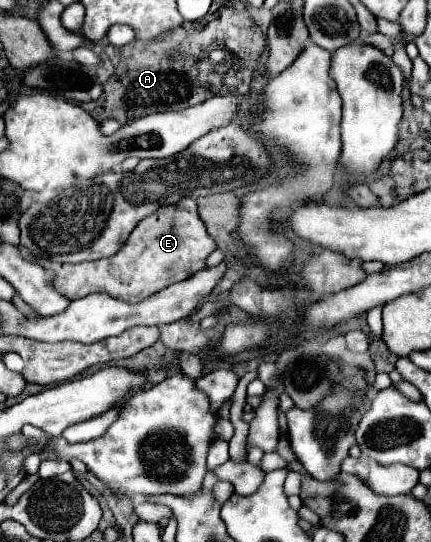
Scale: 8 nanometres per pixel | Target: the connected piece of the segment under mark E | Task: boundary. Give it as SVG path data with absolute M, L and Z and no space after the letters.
M184 197L176 205L164 205L162 209L154 211L150 217L142 219L140 225L130 233L126 245L122 245L120 253L110 259L96 259L86 263L54 263L54 261L40 261L44 267L54 269L56 279L54 285L62 289L62 293L70 295L72 299L86 297L90 293L108 293L116 299L138 303L166 285L184 281L200 271L206 263L206 257L216 249L214 239L208 235L200 215L196 201Z

